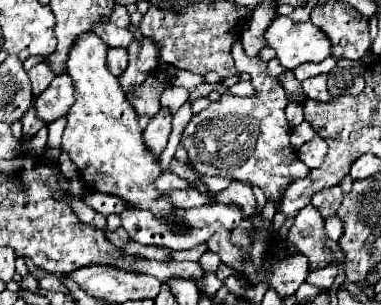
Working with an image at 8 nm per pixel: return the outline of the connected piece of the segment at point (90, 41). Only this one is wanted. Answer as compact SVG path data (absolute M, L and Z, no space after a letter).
M94 33L82 35L74 43L68 59L68 75L74 81L74 105L68 113L68 123L62 137L62 151L70 155L80 171L88 191L100 191L120 197L128 207L148 209L158 219L164 219L174 233L186 231L186 225L174 217L176 207L172 201L154 187L154 181L162 175L160 159L148 151L142 127L138 125L138 115L128 103L118 79L110 75L106 67L106 43Z

